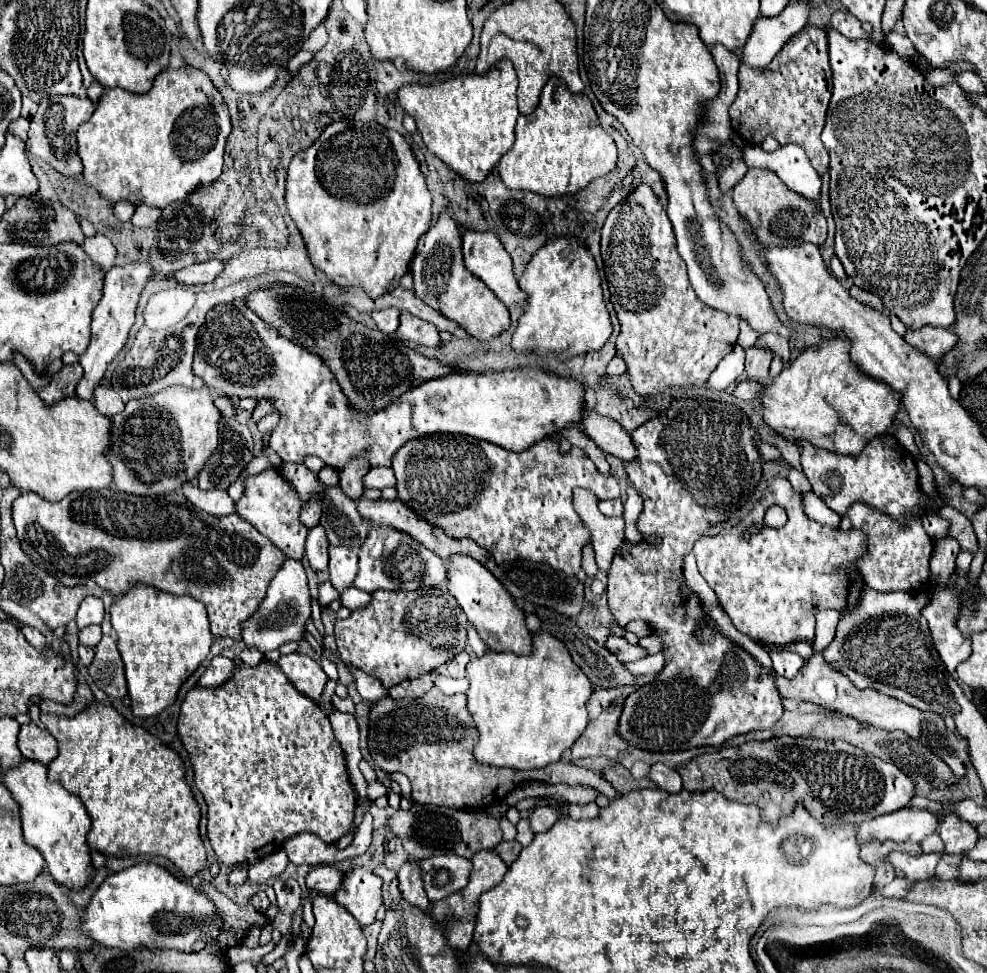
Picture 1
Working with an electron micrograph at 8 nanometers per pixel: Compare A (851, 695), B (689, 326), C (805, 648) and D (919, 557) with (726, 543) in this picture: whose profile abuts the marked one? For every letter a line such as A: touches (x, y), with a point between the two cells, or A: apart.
A: touches (817, 613)
B: apart
C: touches (787, 643)
D: touches (862, 554)

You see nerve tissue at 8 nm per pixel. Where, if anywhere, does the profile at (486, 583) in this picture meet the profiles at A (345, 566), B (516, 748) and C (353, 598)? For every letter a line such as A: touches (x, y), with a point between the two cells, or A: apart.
A: apart
B: touches (514, 652)
C: apart

